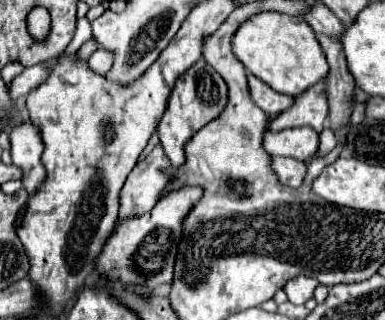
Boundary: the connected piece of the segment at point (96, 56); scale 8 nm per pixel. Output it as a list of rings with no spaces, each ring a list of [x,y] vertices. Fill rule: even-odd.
[[[98,48],[90,58],[88,58],[88,64],[94,72],[98,74],[106,74],[110,70],[110,66],[114,64],[114,54],[110,54],[110,50],[102,50]]]

